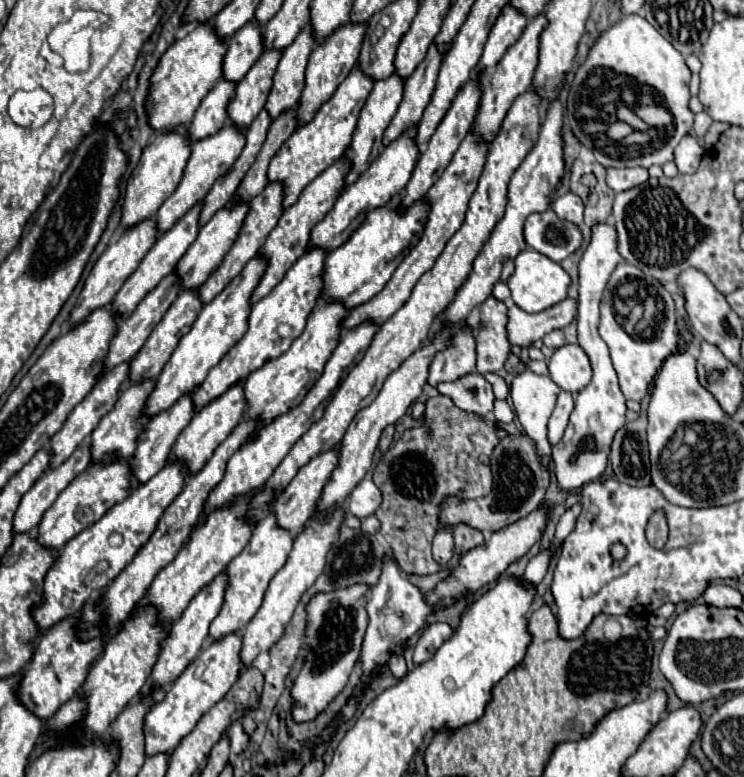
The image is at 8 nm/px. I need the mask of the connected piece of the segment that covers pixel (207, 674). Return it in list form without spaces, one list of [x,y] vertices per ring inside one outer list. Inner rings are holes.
[[[228,633],[222,639],[216,639],[214,643],[206,645],[206,649],[198,653],[198,657],[172,683],[172,687],[168,687],[164,697],[148,711],[144,719],[146,755],[172,751],[182,741],[182,737],[186,737],[196,727],[196,721],[200,721],[200,717],[212,705],[216,705],[224,697],[224,693],[228,693],[228,689],[244,671],[244,663],[240,661],[240,645],[242,637],[238,633]]]

